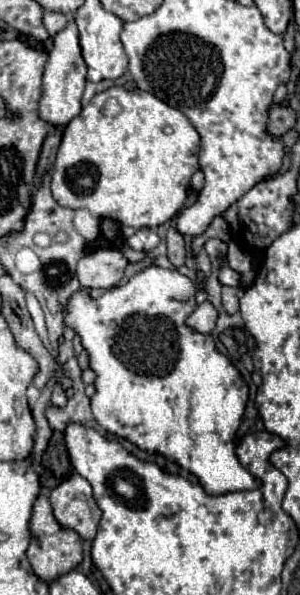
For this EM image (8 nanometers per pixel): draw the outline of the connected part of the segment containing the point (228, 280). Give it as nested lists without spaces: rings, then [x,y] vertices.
[[[222,264],[218,270],[218,282],[222,286],[240,286],[240,274]]]

